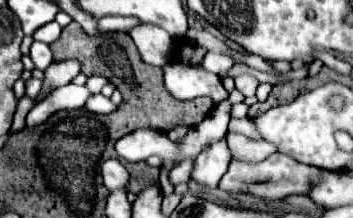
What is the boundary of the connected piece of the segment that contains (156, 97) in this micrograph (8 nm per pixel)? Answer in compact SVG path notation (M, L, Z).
M71 23L63 29L61 37L51 43L51 51L55 61L63 59L79 59L83 63L83 69L87 75L101 75L107 77L121 93L123 93L123 103L117 111L109 115L101 115L101 123L109 129L109 139L103 151L103 159L119 159L115 153L115 141L121 139L123 135L131 133L133 129L141 127L151 127L159 131L171 131L177 125L185 127L195 127L199 125L209 111L213 109L213 101L209 103L201 101L177 101L169 95L169 91L163 85L163 71L151 65L145 65L137 53L137 47L133 45L133 39L127 33L107 33L103 37L89 37L77 23Z

